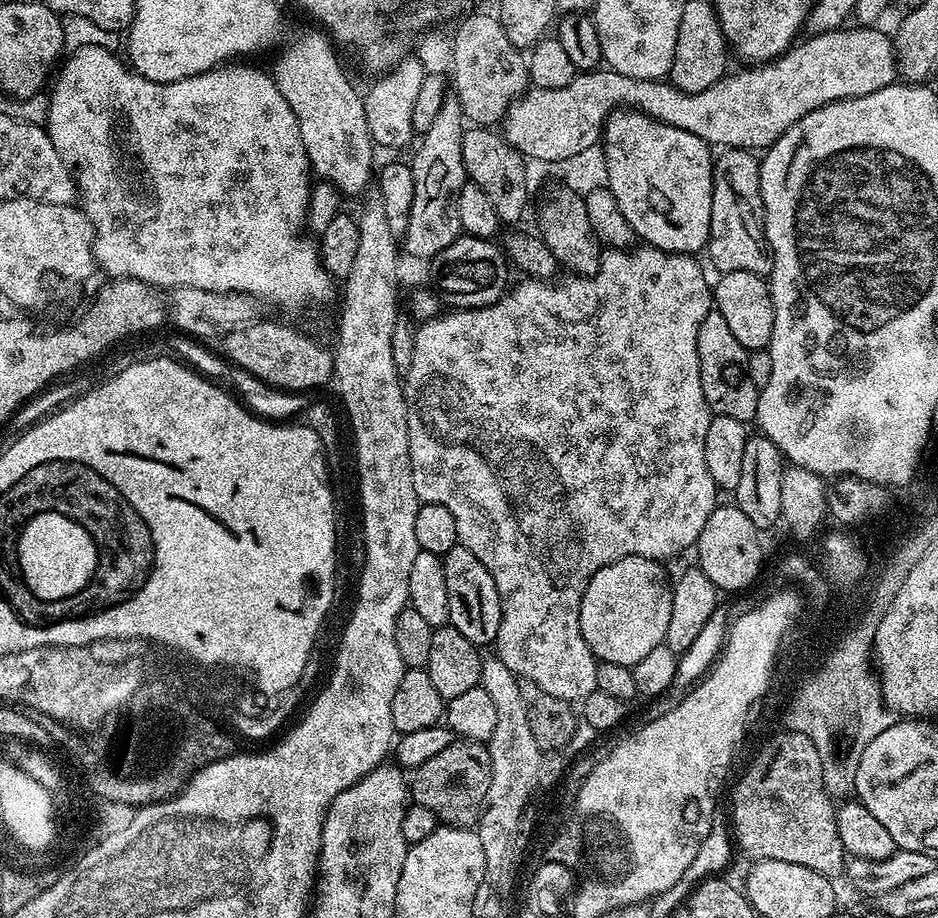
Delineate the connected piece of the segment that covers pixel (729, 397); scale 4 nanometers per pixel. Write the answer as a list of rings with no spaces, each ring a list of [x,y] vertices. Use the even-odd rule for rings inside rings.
[[[711,311],[698,326],[698,358],[700,359],[700,377],[702,378],[702,394],[706,394],[708,409],[713,416],[738,418],[745,422],[756,419],[760,389],[751,382],[747,373],[749,349],[734,338],[726,318],[718,311]]]

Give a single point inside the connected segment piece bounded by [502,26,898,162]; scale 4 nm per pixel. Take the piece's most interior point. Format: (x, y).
(751, 109)

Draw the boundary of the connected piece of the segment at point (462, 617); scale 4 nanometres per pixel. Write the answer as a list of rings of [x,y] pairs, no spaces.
[[[457,542],[442,557],[446,570],[446,595],[450,597],[450,618],[448,624],[458,630],[465,638],[477,646],[491,645],[498,634],[498,626],[502,618],[498,586],[494,586],[494,578],[490,578],[490,570],[466,550],[466,546]]]

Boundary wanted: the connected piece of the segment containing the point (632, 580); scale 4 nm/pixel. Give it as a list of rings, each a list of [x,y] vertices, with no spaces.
[[[627,556],[602,566],[586,586],[586,594],[580,599],[580,632],[586,638],[597,661],[618,662],[629,666],[637,664],[650,650],[664,643],[666,626],[670,626],[672,584],[664,573],[665,565],[645,556]]]

